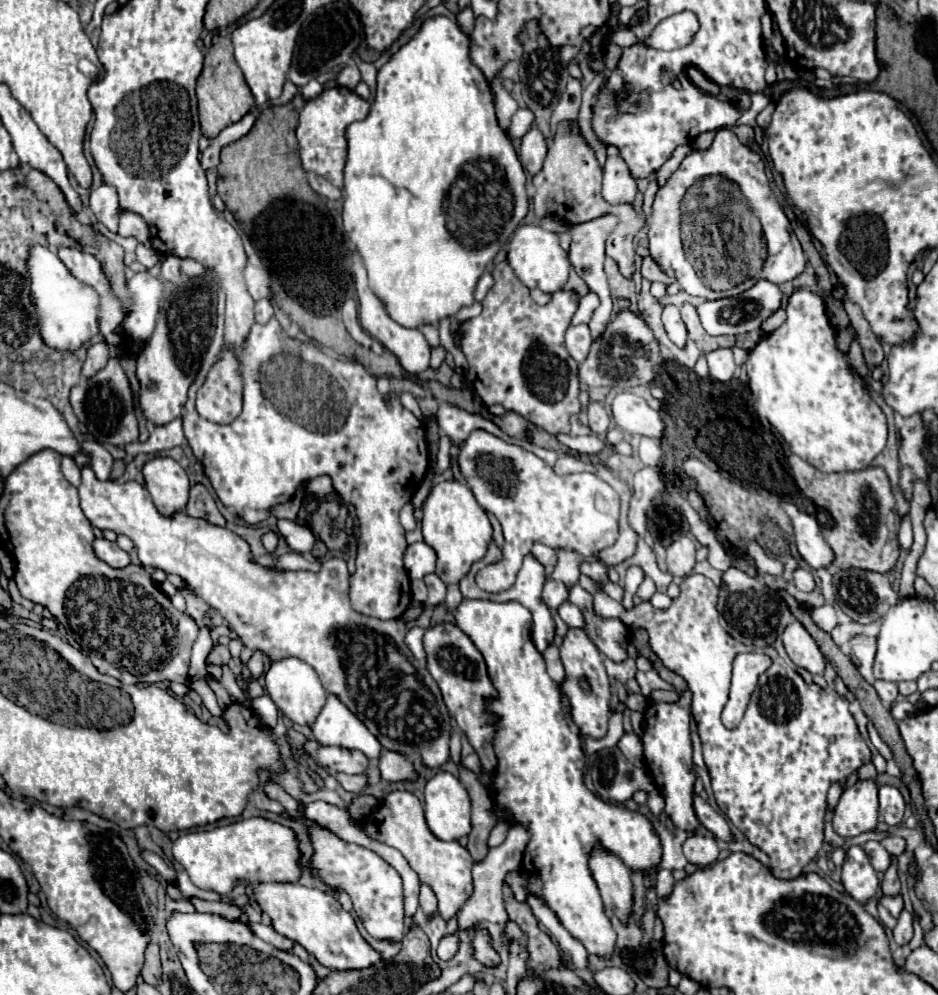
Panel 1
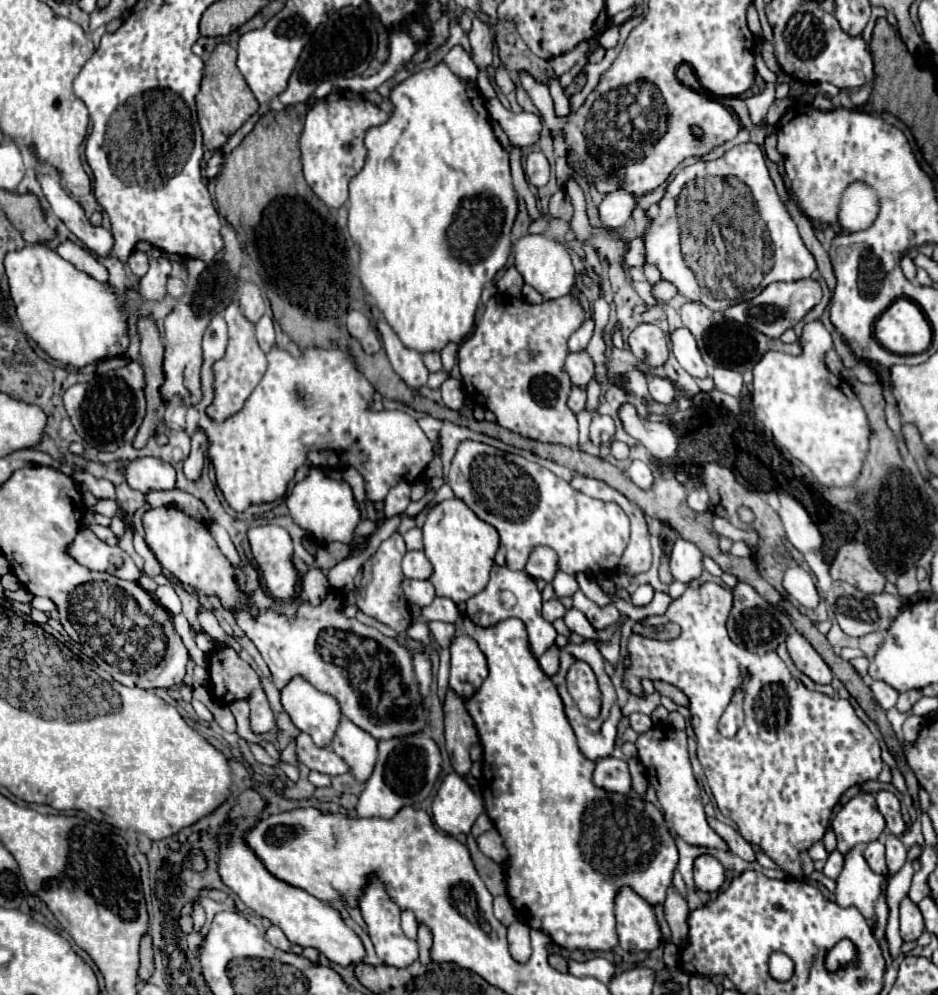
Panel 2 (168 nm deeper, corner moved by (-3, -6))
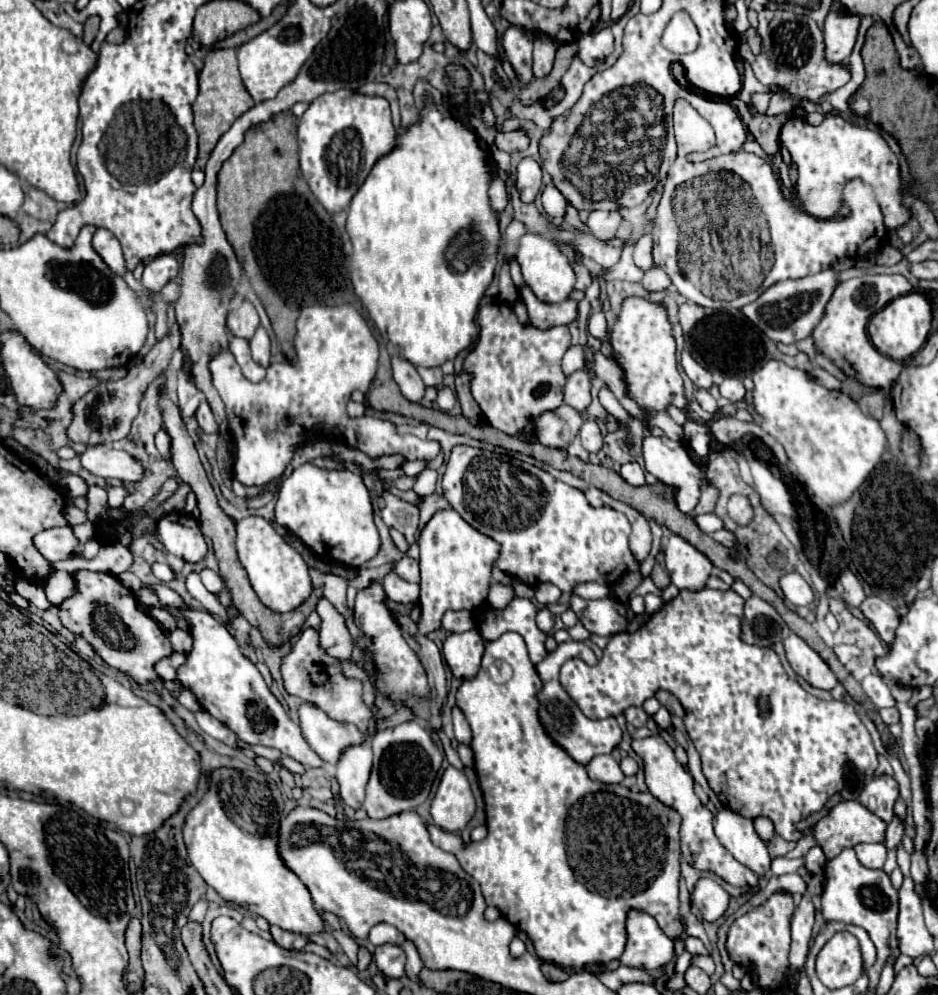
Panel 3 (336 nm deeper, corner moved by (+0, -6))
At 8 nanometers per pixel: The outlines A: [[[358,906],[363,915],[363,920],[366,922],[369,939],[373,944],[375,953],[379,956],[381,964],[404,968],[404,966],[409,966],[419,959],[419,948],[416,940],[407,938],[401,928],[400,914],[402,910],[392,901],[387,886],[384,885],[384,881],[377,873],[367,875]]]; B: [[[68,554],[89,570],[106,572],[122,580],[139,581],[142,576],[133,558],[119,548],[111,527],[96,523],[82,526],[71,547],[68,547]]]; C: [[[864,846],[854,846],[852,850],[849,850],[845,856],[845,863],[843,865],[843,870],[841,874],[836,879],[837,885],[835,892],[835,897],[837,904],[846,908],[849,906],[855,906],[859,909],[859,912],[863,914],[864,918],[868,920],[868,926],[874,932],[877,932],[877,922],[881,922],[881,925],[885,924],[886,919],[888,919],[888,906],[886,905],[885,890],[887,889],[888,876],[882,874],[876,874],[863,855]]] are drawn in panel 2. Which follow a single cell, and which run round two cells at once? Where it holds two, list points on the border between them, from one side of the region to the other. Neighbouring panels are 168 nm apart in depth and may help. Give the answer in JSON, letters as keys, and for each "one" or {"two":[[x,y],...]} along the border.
{"A":"one","B":{"two":[[87,527],[105,542],[110,545],[117,545]]},"C":"one"}

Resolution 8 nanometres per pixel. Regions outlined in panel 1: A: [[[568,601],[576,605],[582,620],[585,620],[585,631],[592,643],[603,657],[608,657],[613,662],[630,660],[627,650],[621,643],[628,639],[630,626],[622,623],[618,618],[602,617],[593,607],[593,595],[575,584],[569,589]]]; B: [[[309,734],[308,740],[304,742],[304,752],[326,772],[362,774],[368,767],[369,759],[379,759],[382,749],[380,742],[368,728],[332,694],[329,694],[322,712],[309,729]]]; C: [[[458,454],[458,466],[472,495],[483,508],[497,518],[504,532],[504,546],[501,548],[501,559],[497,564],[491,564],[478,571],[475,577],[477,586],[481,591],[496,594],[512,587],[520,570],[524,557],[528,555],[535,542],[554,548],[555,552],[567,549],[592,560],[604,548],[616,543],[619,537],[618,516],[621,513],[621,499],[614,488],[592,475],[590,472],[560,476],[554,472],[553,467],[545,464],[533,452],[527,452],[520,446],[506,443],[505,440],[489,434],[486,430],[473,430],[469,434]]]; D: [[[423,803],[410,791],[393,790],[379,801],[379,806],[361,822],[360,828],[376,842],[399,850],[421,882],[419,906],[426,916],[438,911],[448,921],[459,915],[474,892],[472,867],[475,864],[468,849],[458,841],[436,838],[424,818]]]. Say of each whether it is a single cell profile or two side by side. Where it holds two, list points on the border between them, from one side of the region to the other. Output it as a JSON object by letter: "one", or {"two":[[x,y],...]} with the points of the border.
{"A":"one","B":{"two":[[309,735],[325,745],[338,745],[348,749],[359,750],[369,758]]},"C":"one","D":{"two":[[421,885],[426,885],[435,895],[437,910]]}}

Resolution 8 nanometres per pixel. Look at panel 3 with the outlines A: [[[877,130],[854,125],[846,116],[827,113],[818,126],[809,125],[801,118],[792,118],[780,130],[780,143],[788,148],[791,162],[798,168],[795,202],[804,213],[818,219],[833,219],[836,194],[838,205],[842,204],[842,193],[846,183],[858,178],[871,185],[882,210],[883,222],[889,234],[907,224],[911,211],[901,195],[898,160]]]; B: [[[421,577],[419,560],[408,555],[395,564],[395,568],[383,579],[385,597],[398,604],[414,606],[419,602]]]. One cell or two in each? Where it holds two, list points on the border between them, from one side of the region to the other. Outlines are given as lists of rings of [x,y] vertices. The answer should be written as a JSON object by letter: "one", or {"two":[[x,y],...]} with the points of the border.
{"A":"one","B":{"two":[[392,571],[395,571],[406,581],[418,583]]}}

